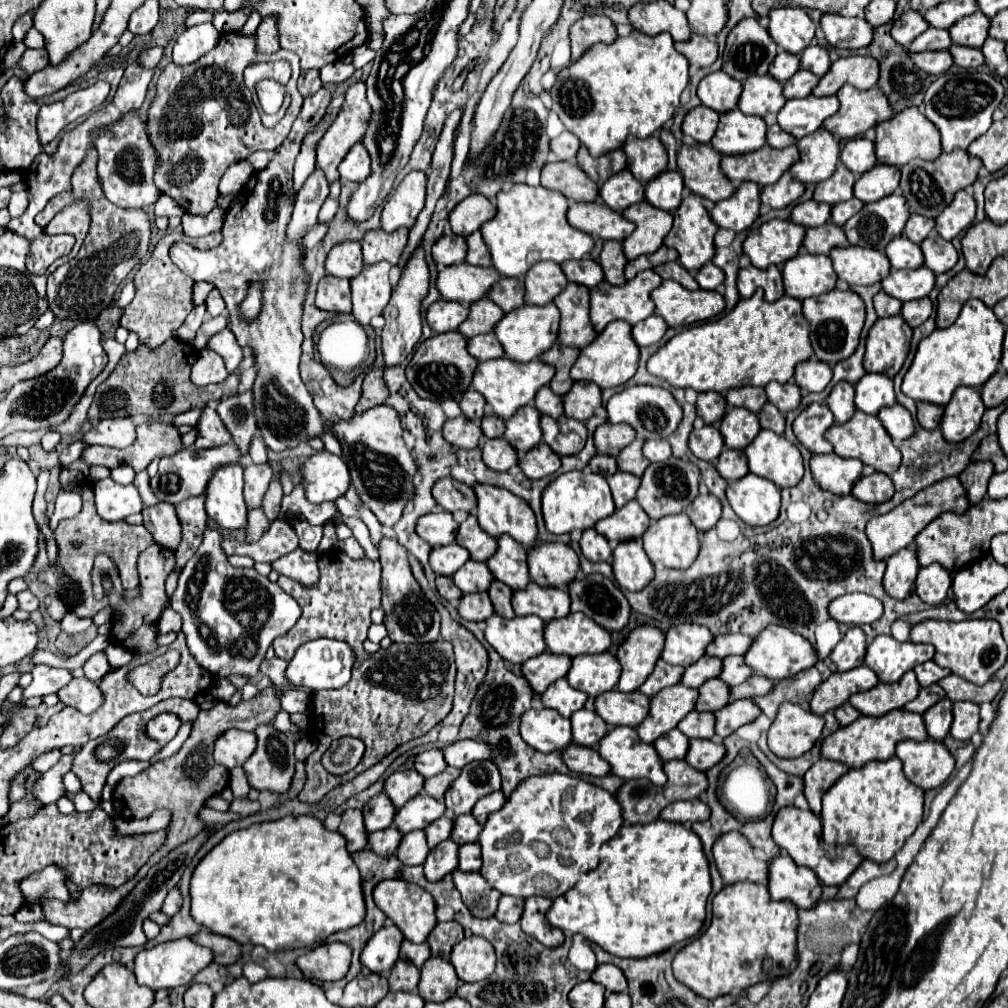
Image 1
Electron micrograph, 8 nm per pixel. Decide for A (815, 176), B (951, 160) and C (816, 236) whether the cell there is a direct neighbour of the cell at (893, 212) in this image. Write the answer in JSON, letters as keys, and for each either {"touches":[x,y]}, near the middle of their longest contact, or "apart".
{"A":"apart","B":{"touches":[905,199]},"C":{"touches":[846,235]}}

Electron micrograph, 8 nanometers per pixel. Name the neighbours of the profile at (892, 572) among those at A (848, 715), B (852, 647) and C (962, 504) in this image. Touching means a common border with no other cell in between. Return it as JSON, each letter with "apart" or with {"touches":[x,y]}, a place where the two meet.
{"A":"apart","B":"apart","C":{"touches":[898,551]}}

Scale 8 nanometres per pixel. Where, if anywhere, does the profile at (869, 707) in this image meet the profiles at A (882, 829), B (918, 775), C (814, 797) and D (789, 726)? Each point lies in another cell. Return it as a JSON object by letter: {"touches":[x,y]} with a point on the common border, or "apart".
{"A":"apart","B":"apart","C":"apart","D":"apart"}

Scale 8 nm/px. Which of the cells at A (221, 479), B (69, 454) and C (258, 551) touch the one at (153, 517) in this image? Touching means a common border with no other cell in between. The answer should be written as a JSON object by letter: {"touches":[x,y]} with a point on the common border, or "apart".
{"A":"apart","B":"apart","C":"apart"}

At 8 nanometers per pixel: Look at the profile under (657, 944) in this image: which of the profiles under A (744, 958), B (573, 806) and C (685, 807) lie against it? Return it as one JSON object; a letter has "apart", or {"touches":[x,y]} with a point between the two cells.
{"A":{"touches":[692,937]},"B":{"touches":[597,864]},"C":{"touches":[674,821]}}

